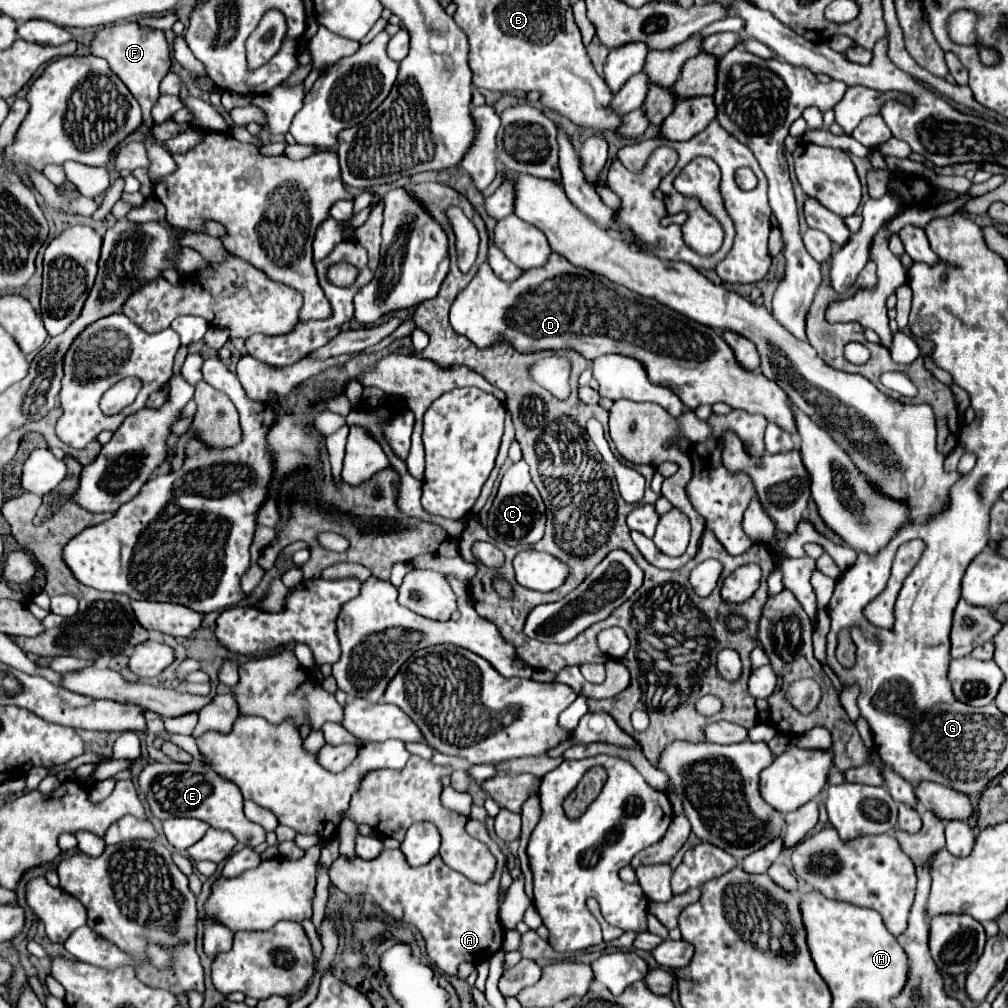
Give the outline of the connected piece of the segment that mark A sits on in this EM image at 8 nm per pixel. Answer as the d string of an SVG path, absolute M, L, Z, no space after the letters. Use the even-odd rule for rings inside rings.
M468 820L468 834L484 842L496 858L496 870L486 884L466 880L464 874L450 870L440 856L432 858L420 868L412 868L400 850L382 850L382 854L374 860L346 860L344 856L340 856L330 868L330 880L352 902L360 902L360 898L370 896L372 904L376 904L386 916L392 916L396 922L418 928L426 942L426 952L430 960L442 972L454 976L458 964L478 964L482 960L488 960L496 950L502 948L498 900L504 854L498 844L488 836L486 826L478 820Z

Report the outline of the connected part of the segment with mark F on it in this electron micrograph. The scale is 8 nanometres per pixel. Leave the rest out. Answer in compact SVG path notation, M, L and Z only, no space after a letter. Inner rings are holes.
M122 22L122 24L114 24L114 26L106 26L102 30L98 30L94 34L94 40L90 44L90 50L94 56L102 56L110 70L114 70L118 74L118 78L122 78L122 82L126 82L128 90L134 94L134 98L138 100L138 104L142 106L142 114L144 114L144 126L152 128L154 120L152 120L152 106L156 104L156 100L160 98L160 80L168 74L170 70L170 46L168 40L164 36L162 30L156 28L148 28L148 26L138 26L136 22Z

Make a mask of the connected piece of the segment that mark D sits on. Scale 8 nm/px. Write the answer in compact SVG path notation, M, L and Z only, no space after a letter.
M552 254L546 266L526 270L514 282L500 282L484 262L472 282L456 296L450 324L478 348L490 348L504 340L518 352L570 348L586 360L602 354L624 354L642 362L650 382L670 388L690 410L700 404L724 402L748 414L762 414L782 430L796 432L786 392L760 372L744 370L730 346L712 328L574 266L560 254Z

